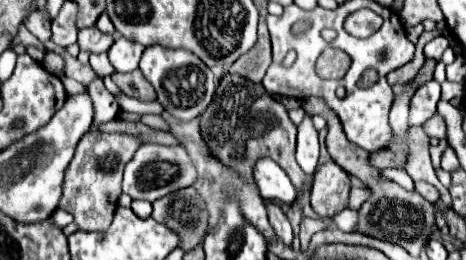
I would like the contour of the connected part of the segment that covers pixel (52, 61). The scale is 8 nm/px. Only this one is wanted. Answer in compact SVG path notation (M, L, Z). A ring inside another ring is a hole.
M48 51L48 53L46 53L42 65L44 65L50 73L54 73L54 75L58 75L58 73L64 71L64 59L62 59L60 53L54 53L54 51Z

